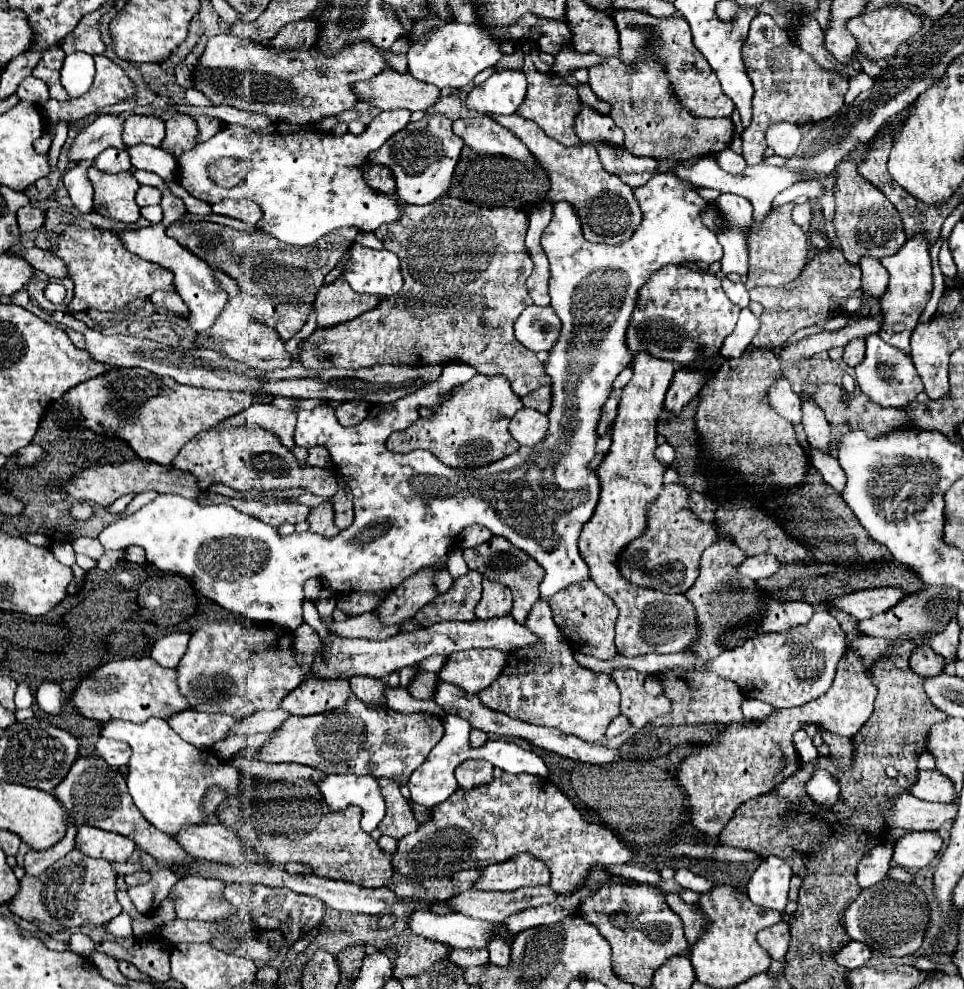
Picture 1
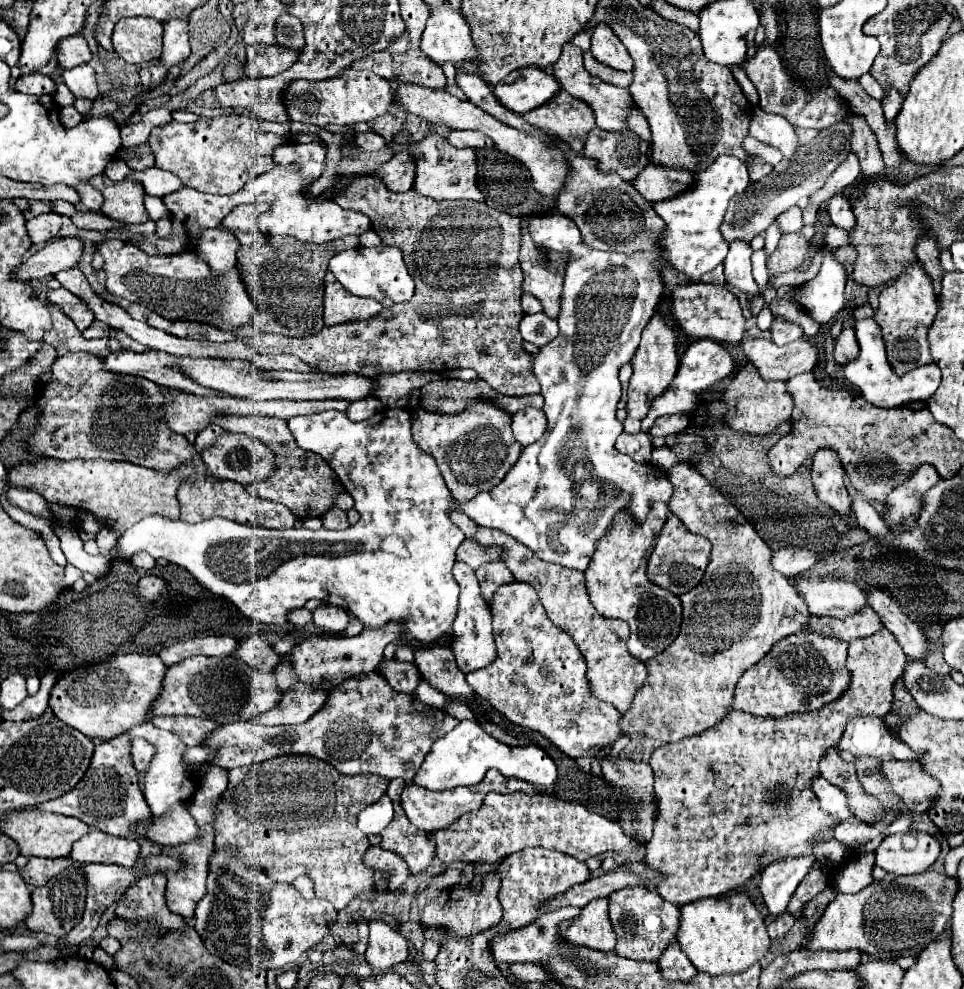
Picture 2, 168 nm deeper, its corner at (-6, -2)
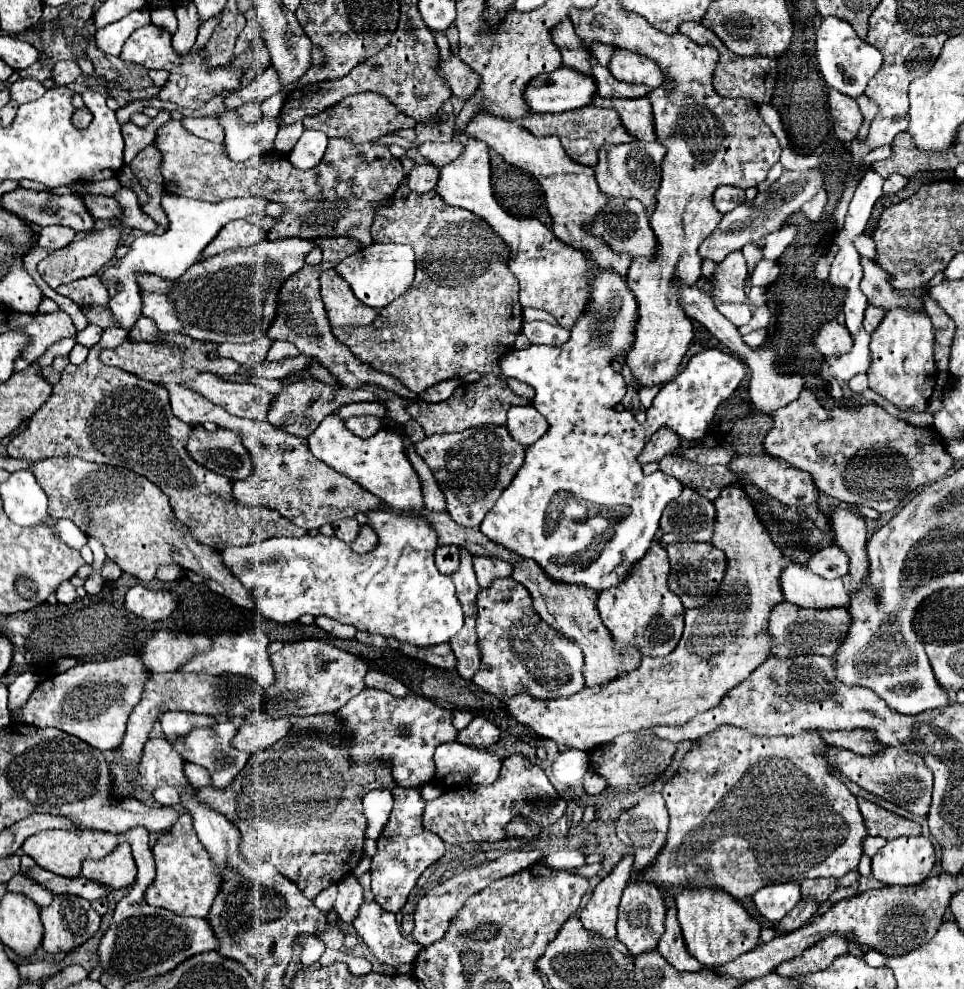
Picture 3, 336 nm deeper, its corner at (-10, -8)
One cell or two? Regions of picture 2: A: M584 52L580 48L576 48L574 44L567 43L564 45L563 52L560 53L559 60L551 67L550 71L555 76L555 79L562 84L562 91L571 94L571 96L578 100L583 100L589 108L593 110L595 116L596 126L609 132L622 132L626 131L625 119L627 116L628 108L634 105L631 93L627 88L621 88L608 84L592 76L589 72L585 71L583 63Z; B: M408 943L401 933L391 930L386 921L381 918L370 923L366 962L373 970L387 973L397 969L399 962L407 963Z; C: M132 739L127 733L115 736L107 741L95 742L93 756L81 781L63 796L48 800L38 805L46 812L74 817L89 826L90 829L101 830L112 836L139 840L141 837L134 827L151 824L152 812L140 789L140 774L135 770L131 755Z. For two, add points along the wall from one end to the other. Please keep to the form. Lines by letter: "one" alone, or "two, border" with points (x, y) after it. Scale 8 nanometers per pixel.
A: one
B: one
C: one

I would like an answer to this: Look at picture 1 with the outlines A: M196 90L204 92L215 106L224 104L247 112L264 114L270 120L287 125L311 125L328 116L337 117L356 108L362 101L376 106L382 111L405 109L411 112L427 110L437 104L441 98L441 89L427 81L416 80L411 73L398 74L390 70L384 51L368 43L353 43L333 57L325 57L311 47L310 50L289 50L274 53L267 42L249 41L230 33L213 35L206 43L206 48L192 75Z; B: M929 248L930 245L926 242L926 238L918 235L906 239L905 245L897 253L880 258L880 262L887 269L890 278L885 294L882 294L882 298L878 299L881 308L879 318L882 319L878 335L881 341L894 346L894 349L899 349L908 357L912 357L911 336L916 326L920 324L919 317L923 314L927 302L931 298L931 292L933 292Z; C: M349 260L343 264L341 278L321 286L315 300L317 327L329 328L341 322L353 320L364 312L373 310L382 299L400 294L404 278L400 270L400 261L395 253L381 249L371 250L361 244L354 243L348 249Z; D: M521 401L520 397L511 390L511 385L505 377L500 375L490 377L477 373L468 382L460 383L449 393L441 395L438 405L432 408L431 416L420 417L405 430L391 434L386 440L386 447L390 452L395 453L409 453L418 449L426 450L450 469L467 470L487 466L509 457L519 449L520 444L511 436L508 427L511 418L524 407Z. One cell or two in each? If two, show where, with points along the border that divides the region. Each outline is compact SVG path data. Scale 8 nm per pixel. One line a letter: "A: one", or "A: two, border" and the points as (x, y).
A: two, border (387, 68), (368, 79), (358, 81), (352, 87), (360, 101)
B: one
C: two, border (342, 276), (356, 291), (376, 294), (382, 298)
D: one

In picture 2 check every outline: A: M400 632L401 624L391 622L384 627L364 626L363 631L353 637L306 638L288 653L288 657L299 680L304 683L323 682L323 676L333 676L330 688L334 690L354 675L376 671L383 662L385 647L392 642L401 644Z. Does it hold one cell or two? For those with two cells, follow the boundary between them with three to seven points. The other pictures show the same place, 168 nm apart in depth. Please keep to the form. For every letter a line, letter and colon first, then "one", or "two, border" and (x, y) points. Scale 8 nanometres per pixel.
A: one

